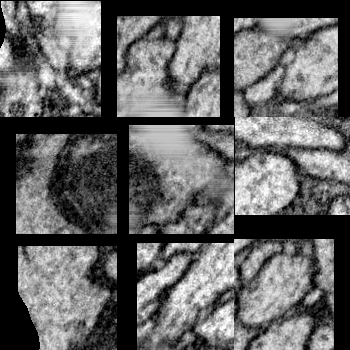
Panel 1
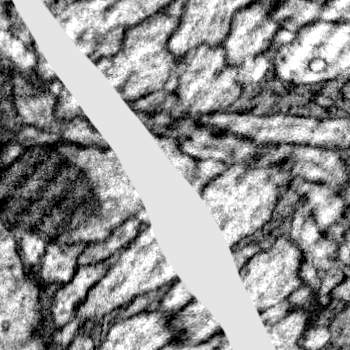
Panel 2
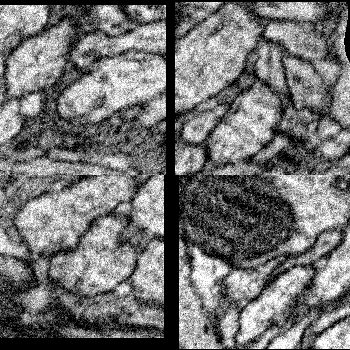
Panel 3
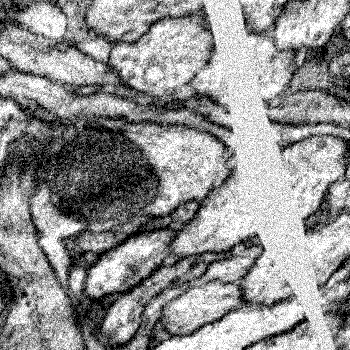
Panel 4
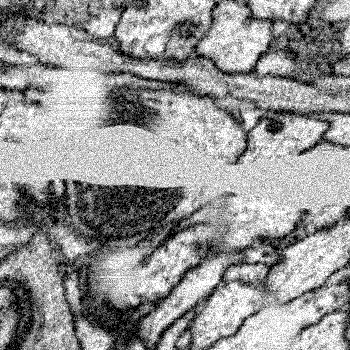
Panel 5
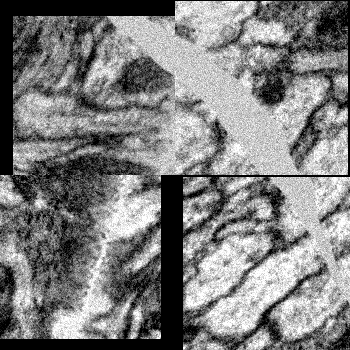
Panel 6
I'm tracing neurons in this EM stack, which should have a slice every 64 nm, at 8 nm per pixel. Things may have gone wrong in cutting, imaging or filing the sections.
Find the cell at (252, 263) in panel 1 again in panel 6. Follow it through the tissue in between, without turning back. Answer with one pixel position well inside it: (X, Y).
(233, 227)

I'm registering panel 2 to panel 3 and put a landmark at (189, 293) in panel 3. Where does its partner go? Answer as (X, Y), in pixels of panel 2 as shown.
(15, 266)

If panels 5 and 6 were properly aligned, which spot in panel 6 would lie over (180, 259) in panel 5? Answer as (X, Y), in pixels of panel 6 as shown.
(139, 215)

